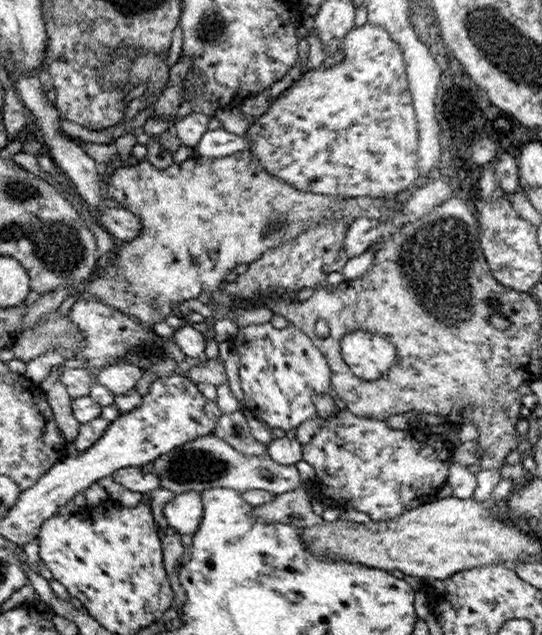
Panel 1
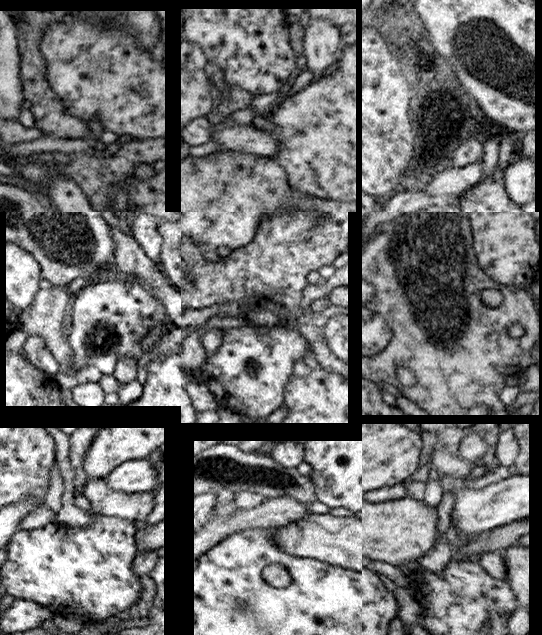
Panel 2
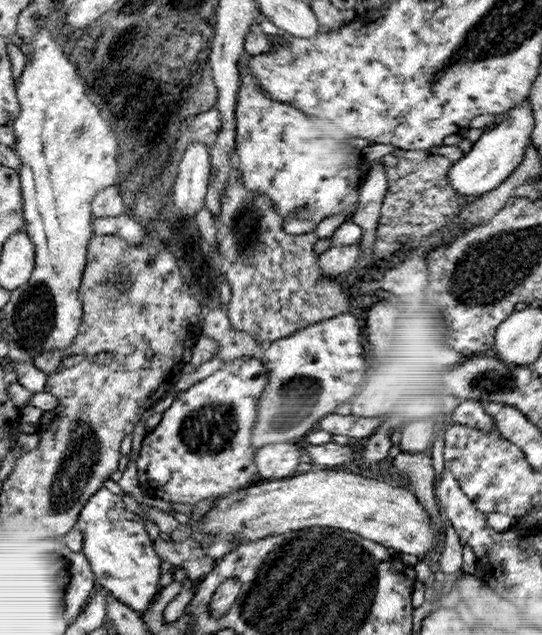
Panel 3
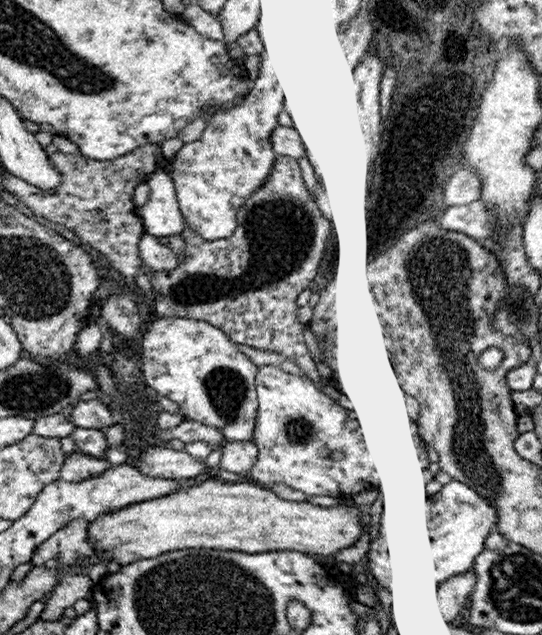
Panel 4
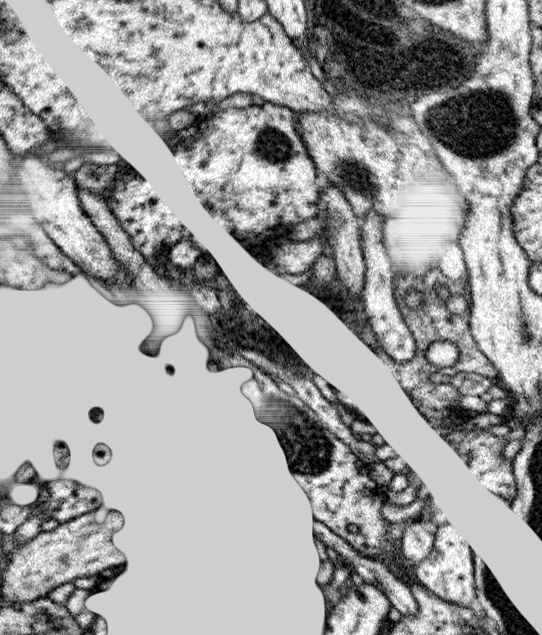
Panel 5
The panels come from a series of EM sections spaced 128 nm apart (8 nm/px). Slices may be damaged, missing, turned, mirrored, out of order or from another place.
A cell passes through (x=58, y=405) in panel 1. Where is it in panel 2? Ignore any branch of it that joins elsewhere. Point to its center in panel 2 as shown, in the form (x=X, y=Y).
(x=46, y=317)

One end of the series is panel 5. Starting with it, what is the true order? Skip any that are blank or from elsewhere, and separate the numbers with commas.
5, 3, 4, 2, 1

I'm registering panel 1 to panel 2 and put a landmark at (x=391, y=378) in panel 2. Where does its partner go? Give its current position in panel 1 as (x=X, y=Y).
(x=398, y=398)

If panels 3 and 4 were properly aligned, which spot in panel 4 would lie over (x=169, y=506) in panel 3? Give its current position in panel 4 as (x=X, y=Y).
(x=343, y=506)

